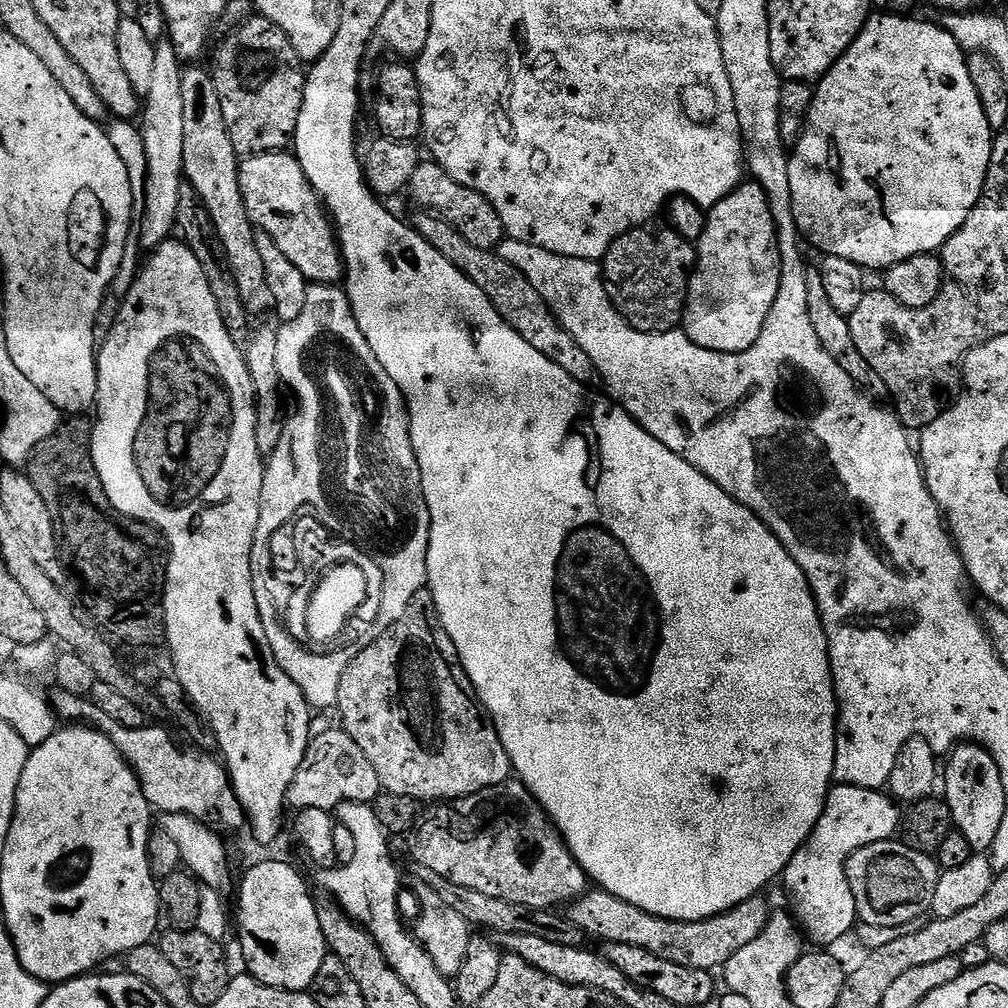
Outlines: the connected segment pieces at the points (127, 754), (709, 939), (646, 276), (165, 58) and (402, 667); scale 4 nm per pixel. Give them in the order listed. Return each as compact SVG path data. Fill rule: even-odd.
M56 690L56 693L51 693L50 705L61 721L91 726L104 732L110 742L114 742L114 746L138 778L149 808L160 814L186 814L225 833L245 827L244 808L232 788L232 778L227 767L215 755L203 752L195 746L183 748L176 744L175 738L164 728L122 726L119 722L114 722L114 718L102 714L102 710L98 710L98 706L87 696L75 696L72 692Z
M589 890L567 905L566 915L570 922L574 922L574 926L578 926L584 932L585 937L592 939L593 936L594 939L604 944L638 946L642 950L650 950L650 954L658 954L658 958L666 958L666 962L674 962L674 966L690 966L690 970L712 972L723 969L728 960L734 958L738 950L742 950L742 946L750 946L750 942L754 942L754 938L762 934L762 930L768 925L770 915L770 907L768 908L764 898L760 894L754 895L746 902L705 920L671 920L650 914L638 906L630 906L630 902L622 902L622 898L609 892Z
M641 226L622 234L606 250L602 275L606 294L622 318L639 332L674 332L681 327L684 304L688 301L688 282L696 267L696 244L682 238L671 227L651 232Z
M160 39L155 43L154 75L150 90L142 98L142 115L138 127L146 146L148 173L144 179L144 213L138 216L138 244L141 249L155 250L166 243L177 231L178 198L185 183L183 149L182 74L184 68L171 40Z
M431 602L420 603L410 603L406 607L405 614L398 619L398 622L394 622L376 641L370 642L346 666L346 670L342 674L342 686L338 686L336 708L338 713L340 712L341 721L339 720L339 723L342 725L344 732L350 734L350 738L354 738L354 742L358 742L359 748L362 749L362 754L366 754L366 758L370 758L370 766L374 766L374 770L378 773L380 787L384 792L406 794L410 798L421 802L427 802L427 800L432 800L431 802L447 802L470 794L478 794L490 786L498 786L513 775L513 770L510 758L502 746L502 738L498 738L498 730L492 724L492 717L489 716L488 711L484 708L484 703L480 701L480 695L476 693L476 687L472 685L466 670L462 666L460 655L454 646L454 642L450 642L450 634L446 634L446 630L440 621L438 610Z

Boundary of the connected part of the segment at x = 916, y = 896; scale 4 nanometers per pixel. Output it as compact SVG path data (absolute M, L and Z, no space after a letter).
M903 839L862 846L848 859L848 881L850 890L854 890L859 923L886 927L902 926L902 922L916 924L931 913L941 875L939 863L929 853L918 851Z

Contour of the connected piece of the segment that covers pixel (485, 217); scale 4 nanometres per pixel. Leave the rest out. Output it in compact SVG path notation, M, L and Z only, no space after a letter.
M422 162L418 170L414 170L414 178L408 183L407 191L412 192L421 209L443 216L455 226L458 234L462 234L462 238L466 238L466 242L478 246L478 250L490 252L499 249L500 243L506 239L498 210L494 210L494 206L490 206L482 194L454 182L454 178L450 178L450 174L446 174L438 163Z

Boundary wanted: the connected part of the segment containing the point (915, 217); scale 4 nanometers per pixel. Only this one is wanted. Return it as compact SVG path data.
M869 15L846 54L838 58L838 62L834 62L834 66L815 85L808 119L804 121L804 131L800 133L800 139L788 157L790 198L794 206L796 228L801 237L807 243L809 240L820 254L846 258L846 262L854 262L865 270L887 270L898 262L906 262L906 258L939 253L941 246L959 230L962 222L966 222L970 210L974 210L980 201L992 157L994 130L986 122L978 90L974 82L970 82L968 57L964 49L954 42L954 38L950 38L950 34L939 23L927 24L924 20L916 19L912 16Z

